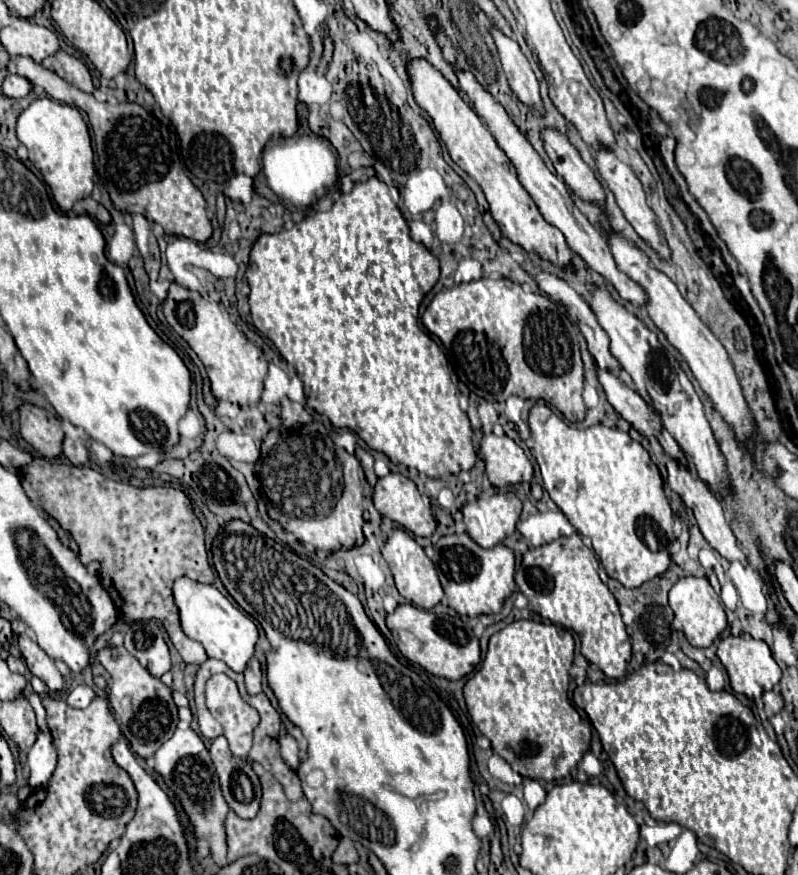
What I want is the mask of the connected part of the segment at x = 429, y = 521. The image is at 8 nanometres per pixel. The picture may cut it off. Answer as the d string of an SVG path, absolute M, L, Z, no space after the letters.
M390 472L378 478L374 486L374 506L382 516L388 516L416 536L432 536L436 530L430 504L422 500L416 484L402 474Z

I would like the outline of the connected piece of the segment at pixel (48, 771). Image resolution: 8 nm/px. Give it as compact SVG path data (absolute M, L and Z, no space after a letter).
M38 734L38 740L28 752L28 766L30 766L30 788L40 790L48 786L52 772L56 768L56 748L48 734Z

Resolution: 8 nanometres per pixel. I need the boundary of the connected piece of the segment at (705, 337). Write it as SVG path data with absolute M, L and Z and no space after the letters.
M606 232L606 240L608 246L612 250L612 256L616 260L616 266L620 272L624 272L630 280L634 280L638 286L642 286L648 294L648 304L644 306L650 314L650 318L654 320L654 324L666 334L668 342L680 350L680 354L686 358L692 374L696 376L696 380L700 382L702 390L710 396L710 400L714 402L714 408L722 414L722 418L734 426L736 438L740 444L748 444L748 438L754 434L754 422L750 418L738 376L732 368L732 362L724 350L724 346L720 344L720 340L710 332L710 328L700 320L700 316L694 312L694 308L682 298L682 294L678 292L676 284L660 270L656 270L648 258L648 254L644 250L640 250L638 246L634 246L622 232Z

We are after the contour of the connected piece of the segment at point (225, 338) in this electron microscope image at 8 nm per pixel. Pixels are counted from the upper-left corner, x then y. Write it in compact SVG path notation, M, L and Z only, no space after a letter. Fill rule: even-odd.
M176 282L170 284L168 298L162 304L168 324L190 344L190 348L204 362L208 378L212 382L212 394L218 400L234 404L258 404L262 396L264 378L268 372L268 360L260 348L256 348L230 320L228 312L216 302L208 302L198 292L192 292ZM200 312L200 320L198 320Z

